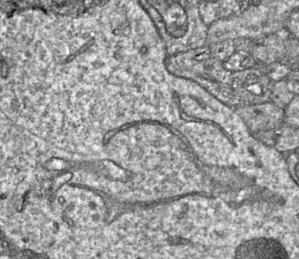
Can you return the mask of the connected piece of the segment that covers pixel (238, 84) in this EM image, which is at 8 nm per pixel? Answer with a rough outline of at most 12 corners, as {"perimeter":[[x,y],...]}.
{"perimeter":[[208,45],[167,56],[171,74],[231,108],[271,101],[256,65],[227,70]]}

